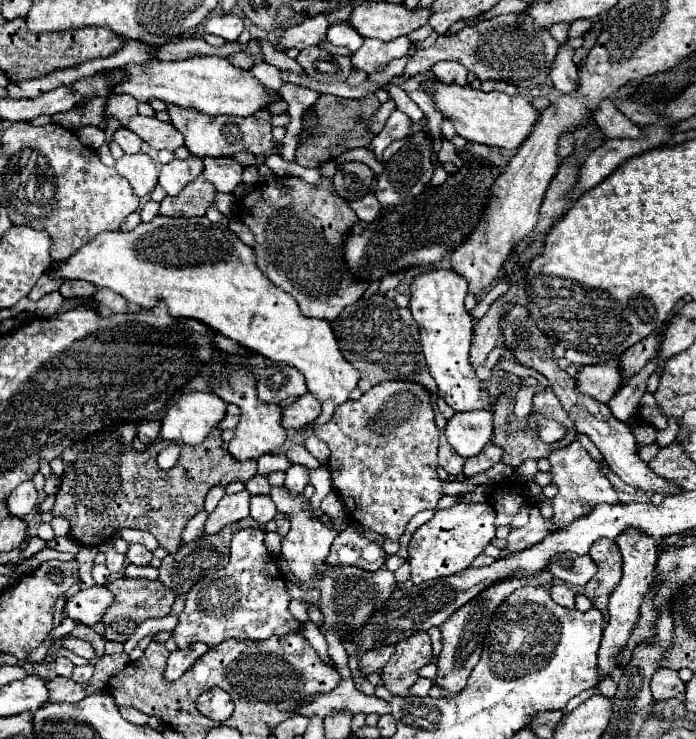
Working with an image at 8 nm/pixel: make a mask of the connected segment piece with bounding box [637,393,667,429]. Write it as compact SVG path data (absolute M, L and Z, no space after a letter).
M645 393L641 397L641 405L639 405L639 411L637 411L637 417L649 425L653 425L655 429L665 429L667 427L667 419L661 415L655 399L651 393Z

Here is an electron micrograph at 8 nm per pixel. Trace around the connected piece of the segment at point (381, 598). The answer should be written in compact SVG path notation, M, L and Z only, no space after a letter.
M273 487L271 495L273 503L277 505L277 511L287 513L291 517L291 531L283 537L281 545L281 557L287 559L291 573L297 577L299 587L303 591L309 589L319 589L321 597L317 601L319 611L323 613L323 625L319 627L321 633L335 631L341 641L353 643L353 635L361 631L361 627L371 619L377 607L383 607L385 601L391 597L395 591L395 575L389 569L379 569L379 571L365 571L361 567L333 567L327 569L325 559L329 555L331 543L337 537L337 531L319 523L313 517L311 509L305 509L305 497L291 499L285 487Z

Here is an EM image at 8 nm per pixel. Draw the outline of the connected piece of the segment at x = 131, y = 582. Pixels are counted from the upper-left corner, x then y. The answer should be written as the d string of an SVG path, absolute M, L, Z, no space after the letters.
M121 577L115 579L111 583L107 583L107 587L113 591L115 601L109 607L109 613L105 613L105 639L109 641L127 641L127 637L137 629L139 623L143 623L145 619L151 617L165 617L169 615L169 609L175 601L173 591L161 587L161 581L149 581L149 579L129 579L129 577Z

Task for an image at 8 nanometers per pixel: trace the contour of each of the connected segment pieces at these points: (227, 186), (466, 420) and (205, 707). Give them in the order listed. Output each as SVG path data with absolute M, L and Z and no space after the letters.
M205 157L201 175L215 185L217 191L231 193L241 181L243 167L233 157Z
M491 411L455 413L445 427L445 437L449 445L461 457L477 455L491 441L491 433L493 433Z
M211 689L209 693L199 695L197 709L215 721L225 721L233 713L233 699L225 691Z

